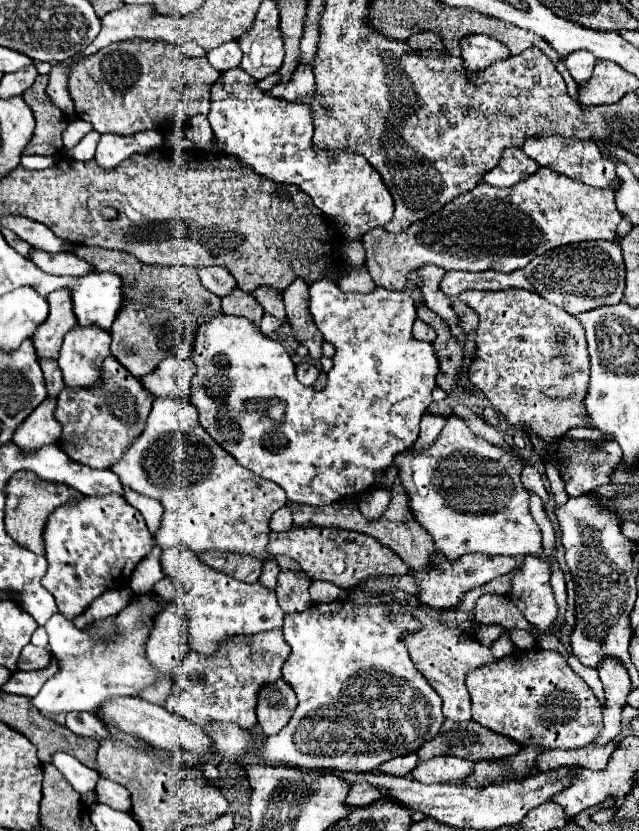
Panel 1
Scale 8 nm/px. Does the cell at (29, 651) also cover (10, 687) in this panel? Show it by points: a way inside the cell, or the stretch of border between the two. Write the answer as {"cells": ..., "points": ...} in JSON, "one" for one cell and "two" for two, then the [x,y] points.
{"cells":"two","points":[[17,670],[31,671],[36,669],[43,669],[49,663],[51,652]]}

